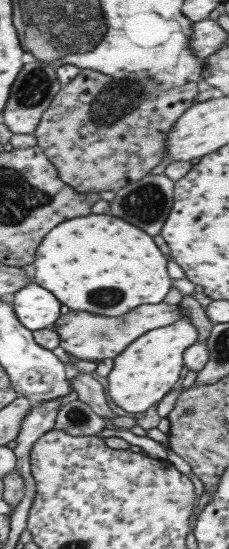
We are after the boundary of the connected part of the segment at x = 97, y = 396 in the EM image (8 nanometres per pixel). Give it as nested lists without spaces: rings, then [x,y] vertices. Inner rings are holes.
[[[81,373],[69,380],[72,390],[77,393],[77,399],[89,406],[89,409],[99,418],[108,418],[113,420],[117,418],[115,414],[107,407],[103,388],[99,383],[93,382],[89,373]]]

